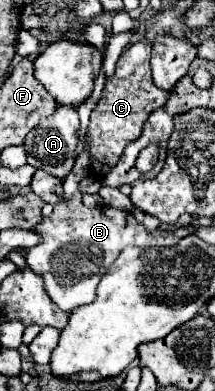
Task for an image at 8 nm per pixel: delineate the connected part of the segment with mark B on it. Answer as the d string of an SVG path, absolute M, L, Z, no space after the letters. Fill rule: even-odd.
M77 191L69 203L55 205L53 213L49 217L45 217L43 223L35 229L43 237L43 243L37 245L37 247L25 249L25 259L27 259L27 265L31 267L31 271L37 273L45 281L45 291L55 301L55 305L59 309L63 309L65 313L71 313L75 307L87 305L87 303L91 303L91 301L97 299L97 283L99 283L101 275L107 273L107 269L113 265L113 261L119 257L119 253L125 247L133 245L133 247L141 247L143 249L143 247L153 247L153 245L175 245L181 237L189 235L195 227L197 225L193 221L191 227L175 229L175 231L159 229L157 233L151 235L151 233L147 233L143 229L143 225L139 225L135 221L135 217L129 211L113 209L113 207L107 207L107 205L101 205L101 207L95 207L95 209L85 207L83 201L81 201L81 191Z

